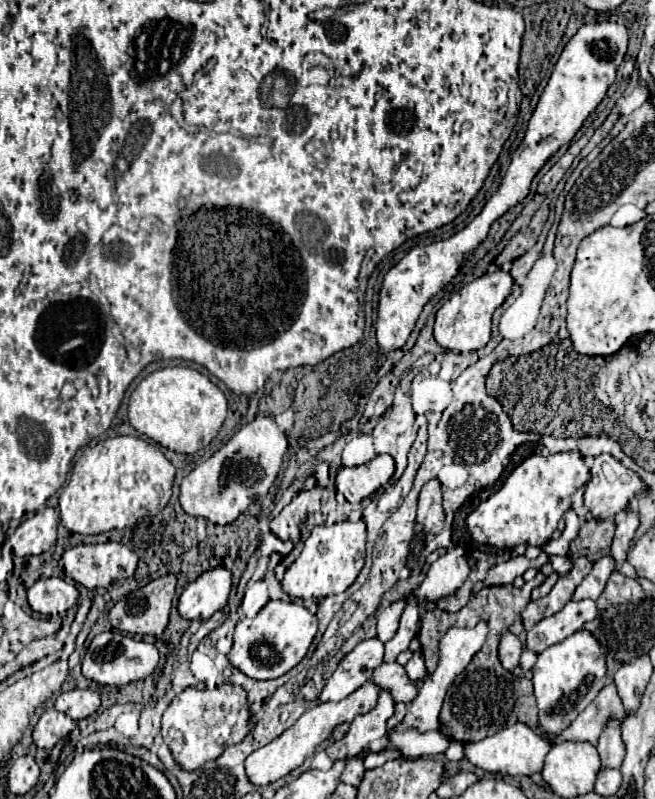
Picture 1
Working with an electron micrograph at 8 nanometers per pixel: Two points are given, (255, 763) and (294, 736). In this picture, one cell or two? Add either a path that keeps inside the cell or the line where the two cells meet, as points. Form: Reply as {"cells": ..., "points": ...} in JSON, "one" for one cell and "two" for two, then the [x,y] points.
{"cells":"one","points":[[282,760]]}

